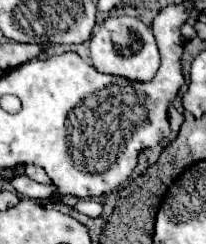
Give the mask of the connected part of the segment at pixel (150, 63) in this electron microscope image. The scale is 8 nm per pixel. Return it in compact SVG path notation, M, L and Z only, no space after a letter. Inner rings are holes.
M109 17L91 39L91 61L99 73L119 75L131 81L147 83L159 69L159 49L153 31L135 17Z

